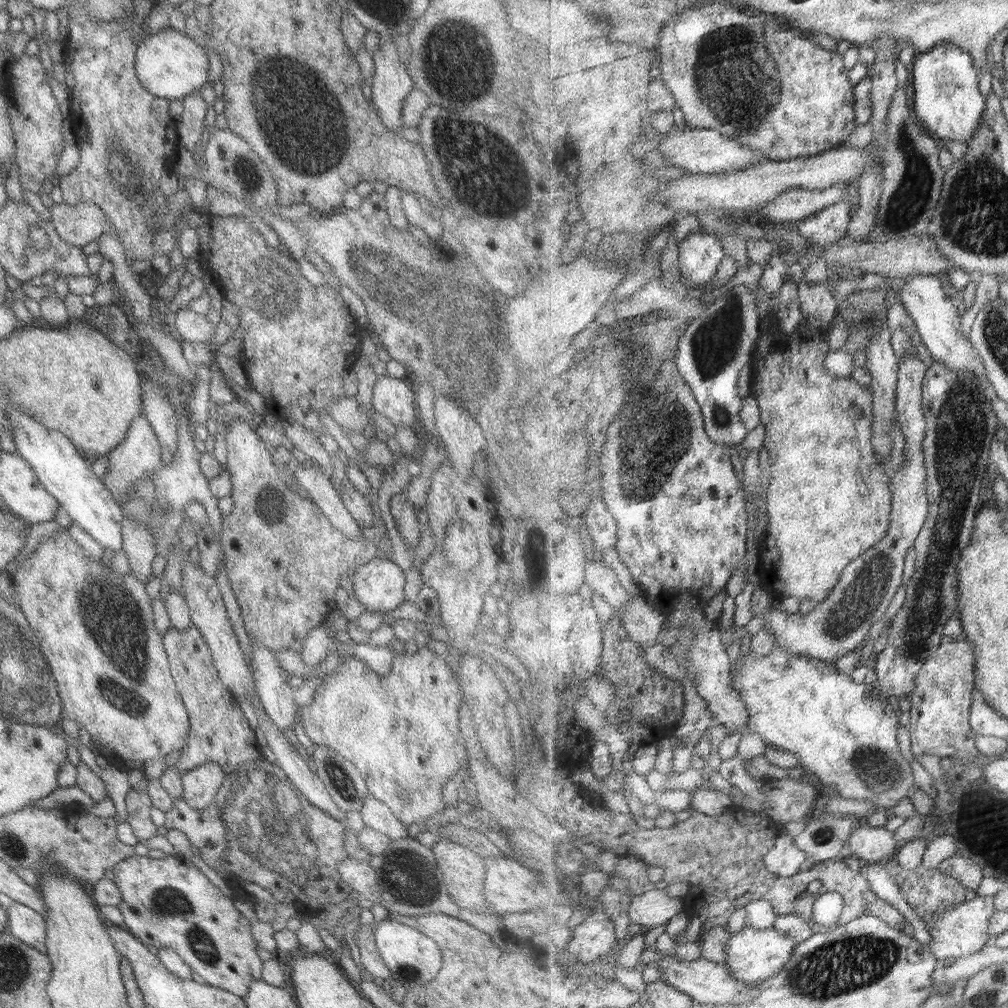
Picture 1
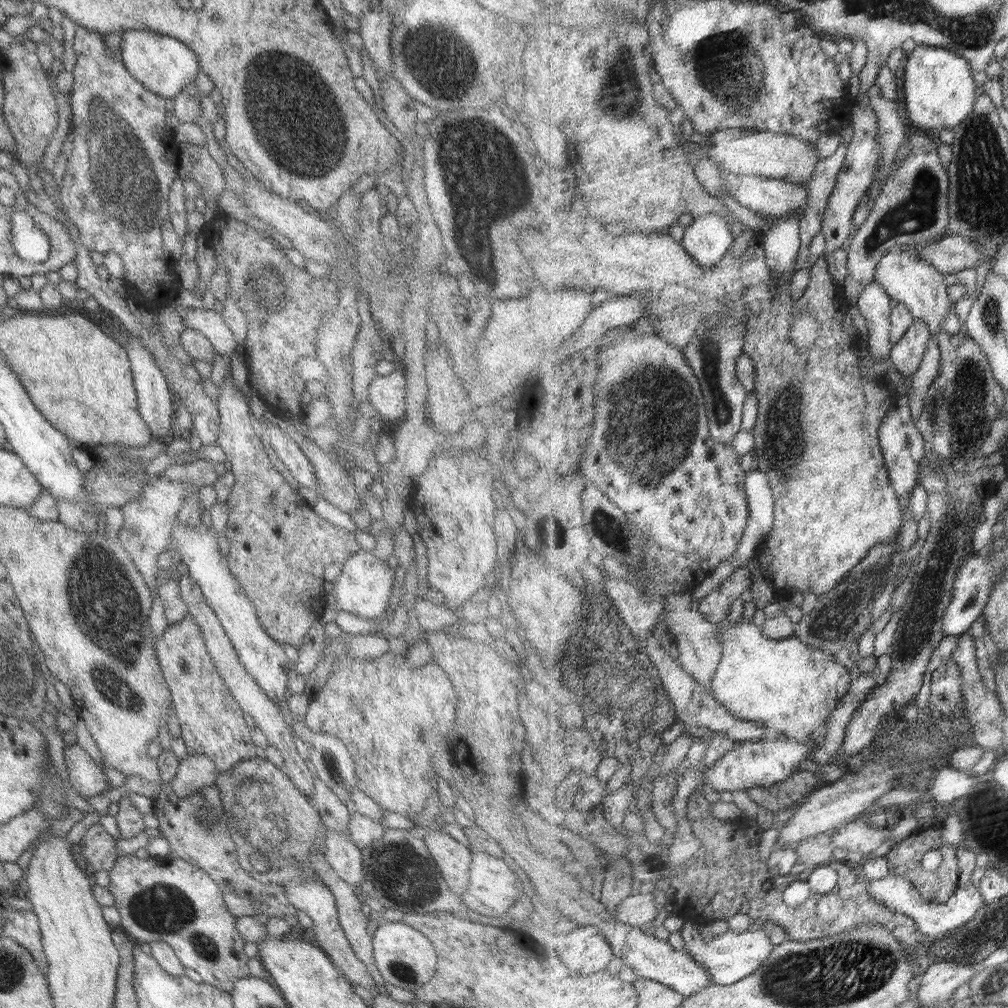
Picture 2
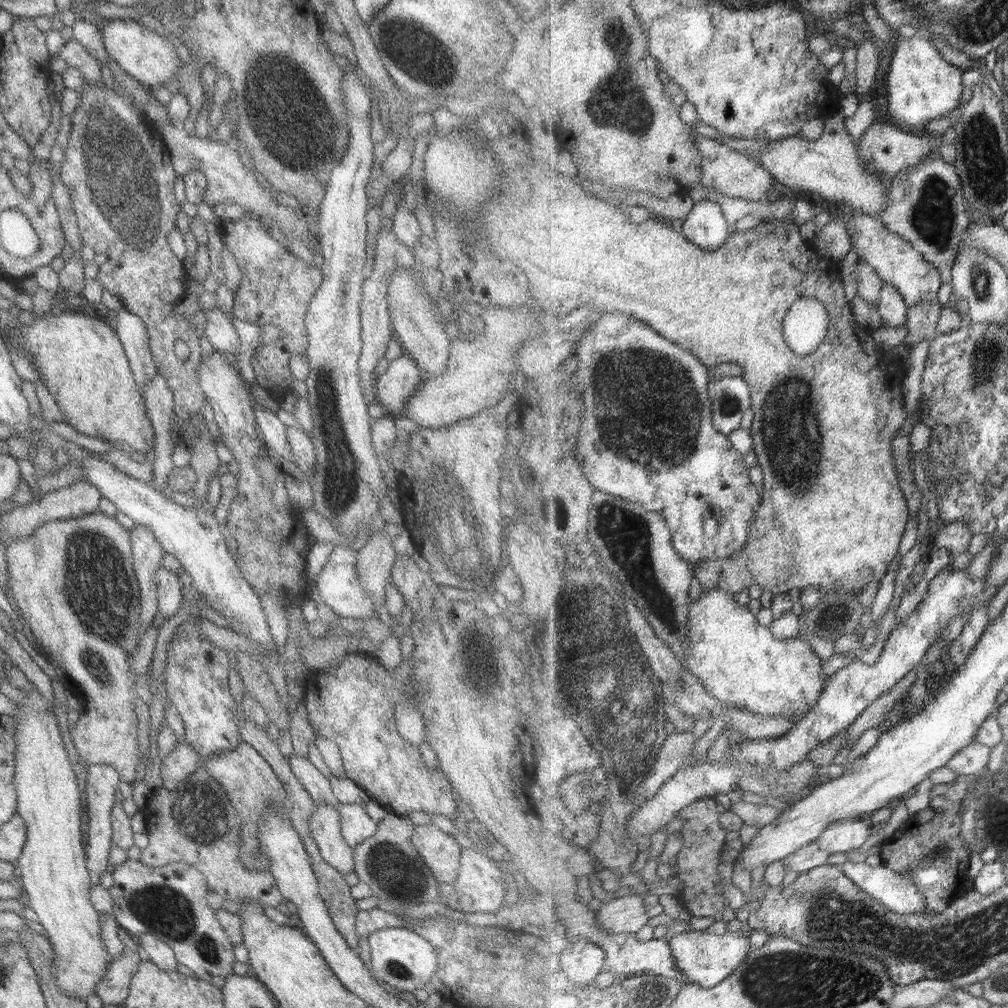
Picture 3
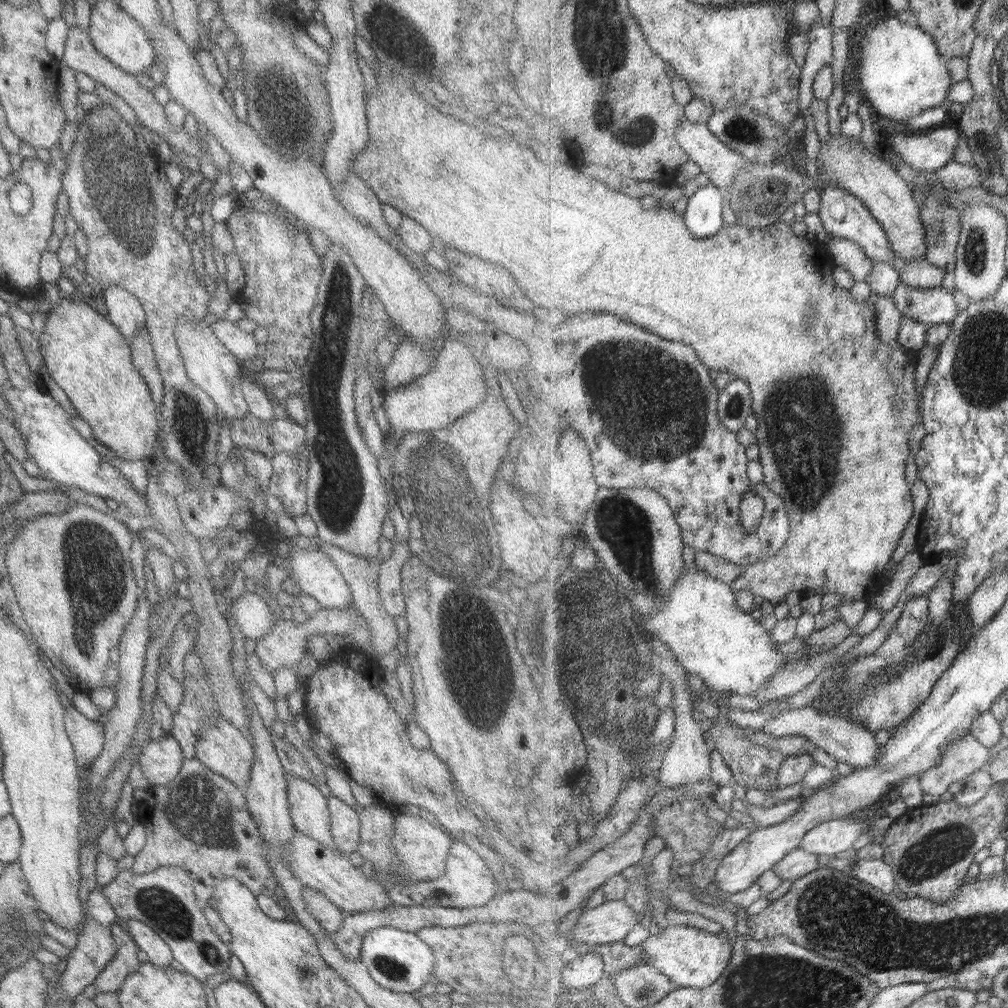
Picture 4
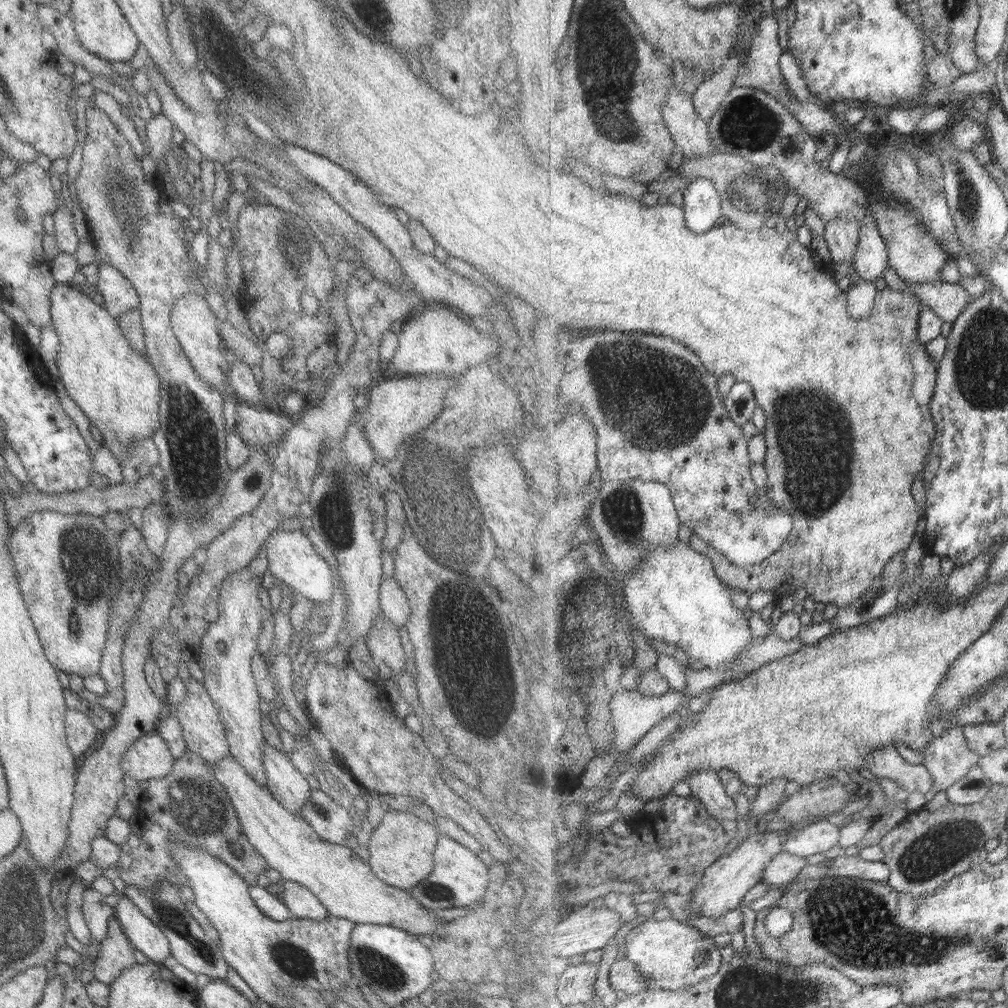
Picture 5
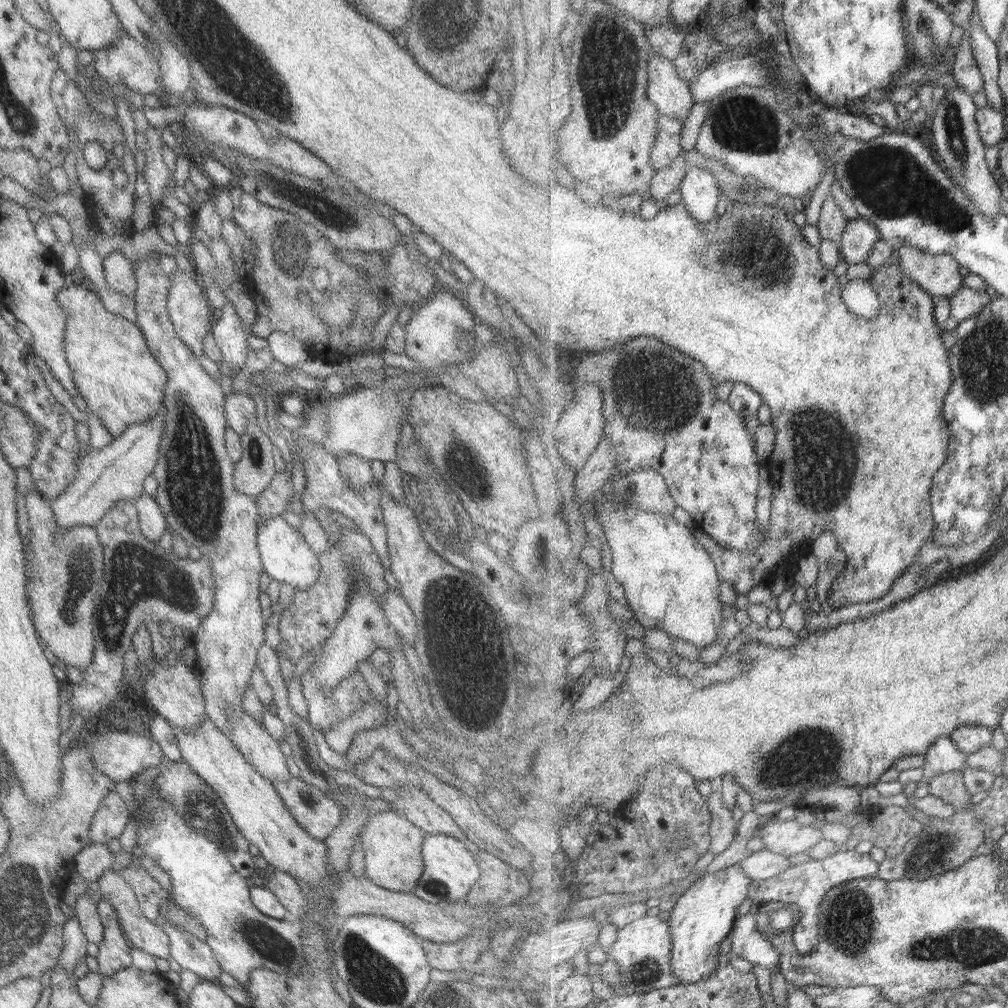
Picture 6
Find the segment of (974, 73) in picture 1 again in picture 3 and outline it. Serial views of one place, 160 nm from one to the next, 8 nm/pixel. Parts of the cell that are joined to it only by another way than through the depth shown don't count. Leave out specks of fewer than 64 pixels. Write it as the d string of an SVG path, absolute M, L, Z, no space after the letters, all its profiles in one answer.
M926 35L899 36L898 40L885 76L889 116L905 125L923 127L953 112L963 98L963 70L947 62Z

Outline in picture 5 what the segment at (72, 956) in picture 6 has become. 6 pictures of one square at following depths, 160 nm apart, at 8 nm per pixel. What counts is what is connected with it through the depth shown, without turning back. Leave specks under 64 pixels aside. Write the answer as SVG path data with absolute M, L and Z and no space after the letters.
M74 880L69 886L64 905L66 912L64 920L66 921L67 930L84 946L90 940L90 932L81 910L82 896L85 890L87 889L79 880Z

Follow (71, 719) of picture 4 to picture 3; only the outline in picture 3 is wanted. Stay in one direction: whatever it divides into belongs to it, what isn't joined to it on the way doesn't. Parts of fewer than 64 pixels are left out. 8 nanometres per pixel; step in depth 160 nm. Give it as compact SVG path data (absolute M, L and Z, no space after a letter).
M100 512L84 514L79 518L69 518L67 520L53 519L35 527L29 536L3 539L2 553L6 570L6 588L13 595L17 608L21 612L23 622L29 625L37 647L41 652L47 654L46 661L59 672L72 703L80 710L78 720L74 723L72 729L68 731L69 738L73 742L73 748L77 752L77 758L88 765L106 764L111 766L117 772L121 782L131 784L136 780L135 768L141 762L141 759L139 759L139 750L137 749L137 716L133 712L135 703L139 702L139 693L135 689L137 688L136 679L128 668L131 658L135 655L135 649L138 645L137 639L139 639L139 622L137 622L137 619L139 619L139 592L132 569L128 530L123 529L114 517L103 515Z

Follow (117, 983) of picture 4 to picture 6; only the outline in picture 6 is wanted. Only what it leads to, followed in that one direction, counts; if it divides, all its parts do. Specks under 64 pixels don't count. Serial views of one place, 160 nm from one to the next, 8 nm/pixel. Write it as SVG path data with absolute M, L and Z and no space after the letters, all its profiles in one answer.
M104 899L96 902L96 911L102 926L102 939L94 957L100 976L107 977L122 968L131 966L130 946L122 935L113 907Z

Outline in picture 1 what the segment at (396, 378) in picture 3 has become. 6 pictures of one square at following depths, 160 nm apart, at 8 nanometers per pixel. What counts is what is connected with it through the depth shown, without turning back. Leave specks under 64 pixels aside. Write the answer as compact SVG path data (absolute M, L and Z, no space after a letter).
M377 376L371 396L371 411L394 424L412 428L418 418L414 388L406 379Z

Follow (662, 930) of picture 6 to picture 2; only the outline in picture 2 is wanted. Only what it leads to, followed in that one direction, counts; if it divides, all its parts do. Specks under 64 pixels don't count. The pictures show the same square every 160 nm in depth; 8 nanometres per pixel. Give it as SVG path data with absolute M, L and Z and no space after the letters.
M684 922L680 929L680 936L685 942L683 950L687 950L703 964L714 983L718 985L729 986L751 976L769 960L776 949L776 945L771 942L771 938L764 928L744 933L729 929L719 936L705 938L696 932L693 922Z

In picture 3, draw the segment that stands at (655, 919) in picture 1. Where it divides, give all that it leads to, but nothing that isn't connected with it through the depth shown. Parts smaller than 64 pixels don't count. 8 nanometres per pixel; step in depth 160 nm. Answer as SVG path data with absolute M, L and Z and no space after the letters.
M641 895L612 897L608 902L602 901L597 912L602 927L615 934L639 932L652 915Z

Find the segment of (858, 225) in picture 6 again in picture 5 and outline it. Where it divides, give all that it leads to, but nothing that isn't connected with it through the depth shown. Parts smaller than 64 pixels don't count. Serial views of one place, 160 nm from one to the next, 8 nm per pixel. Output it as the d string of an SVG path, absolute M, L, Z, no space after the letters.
M870 211L866 222L860 227L860 241L855 259L855 270L861 280L875 282L877 278L884 277L884 272L890 266L889 252L886 240L878 229L874 211Z

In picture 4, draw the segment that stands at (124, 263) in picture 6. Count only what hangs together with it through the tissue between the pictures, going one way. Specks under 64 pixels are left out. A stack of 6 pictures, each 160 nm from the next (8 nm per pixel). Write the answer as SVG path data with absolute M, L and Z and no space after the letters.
M107 286L101 289L107 320L122 334L129 345L133 337L144 329L144 312L139 301L121 286Z

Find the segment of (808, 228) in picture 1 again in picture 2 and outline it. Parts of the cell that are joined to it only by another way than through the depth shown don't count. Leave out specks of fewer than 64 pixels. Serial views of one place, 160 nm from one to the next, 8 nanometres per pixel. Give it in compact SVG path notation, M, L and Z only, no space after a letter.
M855 104L852 108L853 137L850 141L844 165L839 171L837 186L830 196L826 213L823 217L822 232L825 236L825 256L829 256L835 249L846 249L851 235L855 232L853 214L857 206L866 199L872 181L876 181L878 162L883 160L883 147L879 143L879 116L871 107L862 107Z

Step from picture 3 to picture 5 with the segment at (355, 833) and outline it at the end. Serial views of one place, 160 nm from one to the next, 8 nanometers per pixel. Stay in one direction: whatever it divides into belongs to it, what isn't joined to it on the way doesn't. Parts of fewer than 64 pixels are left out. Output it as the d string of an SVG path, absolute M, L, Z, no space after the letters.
M310 789L300 816L320 839L331 844L345 845L347 836L357 830L348 810L321 790Z

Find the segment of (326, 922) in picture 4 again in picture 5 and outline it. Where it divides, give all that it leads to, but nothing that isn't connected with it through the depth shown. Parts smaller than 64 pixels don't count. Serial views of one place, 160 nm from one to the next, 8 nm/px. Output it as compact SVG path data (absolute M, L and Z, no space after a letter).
M283 882L282 895L289 919L321 920L329 916L324 906L296 882Z

